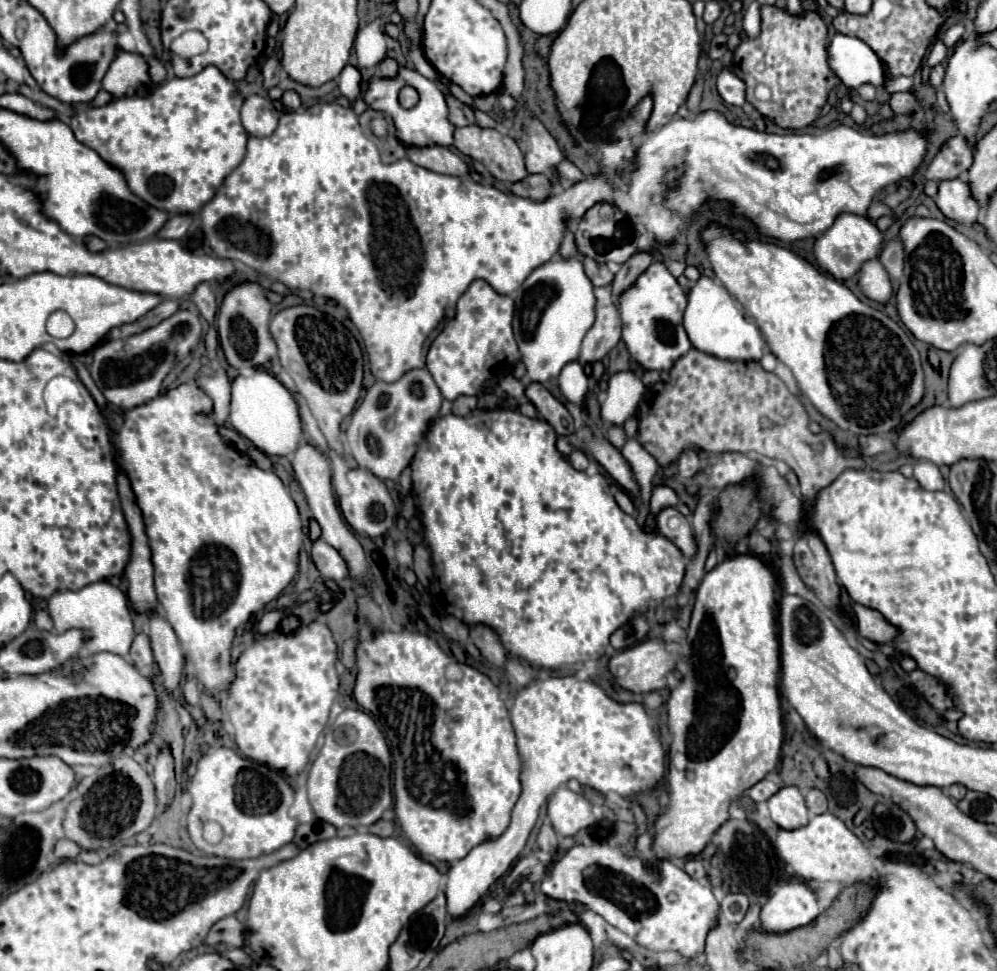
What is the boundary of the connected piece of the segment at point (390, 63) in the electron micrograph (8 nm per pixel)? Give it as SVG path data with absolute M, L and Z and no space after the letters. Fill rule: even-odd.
M385 58L383 62L377 64L377 68L379 68L379 74L381 74L381 76L391 78L391 76L397 76L397 68L399 68L399 64L397 64L393 58Z

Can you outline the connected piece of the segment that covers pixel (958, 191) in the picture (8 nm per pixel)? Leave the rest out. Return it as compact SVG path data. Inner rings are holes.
M963 178L939 182L939 192L935 196L935 204L947 218L951 218L959 224L971 226L977 222L979 204L973 198L971 188Z

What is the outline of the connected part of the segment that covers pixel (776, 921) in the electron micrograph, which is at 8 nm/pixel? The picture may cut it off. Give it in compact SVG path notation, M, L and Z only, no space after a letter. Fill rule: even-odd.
M805 880L785 882L761 908L761 930L787 932L807 926L819 916L815 892Z

